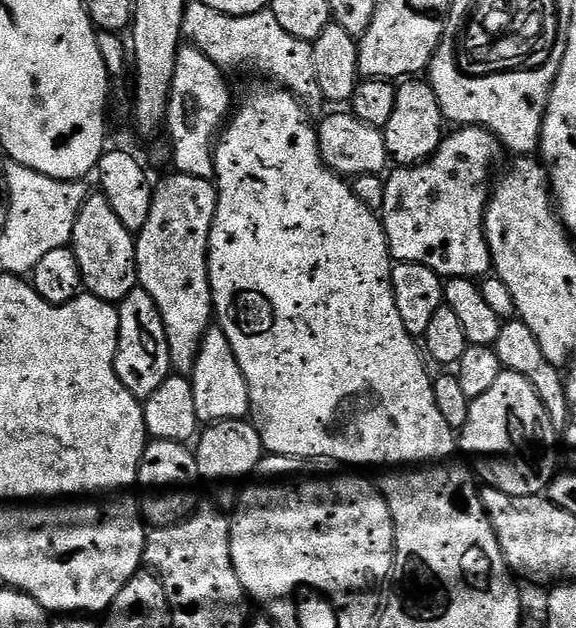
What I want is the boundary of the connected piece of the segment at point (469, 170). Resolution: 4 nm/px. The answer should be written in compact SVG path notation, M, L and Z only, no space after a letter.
M462 125L452 130L454 133L446 132L441 138L439 147L425 161L420 161L418 165L403 165L393 167L388 170L385 177L385 190L383 191L383 207L379 210L381 226L385 228L385 238L389 244L389 255L394 262L400 263L410 261L419 263L431 271L435 271L443 279L450 277L472 277L481 279L493 268L493 256L489 250L489 244L485 238L485 208L489 206L489 194L491 192L491 177L489 172L497 165L497 160L503 154L503 146L490 129L484 129L482 125Z

